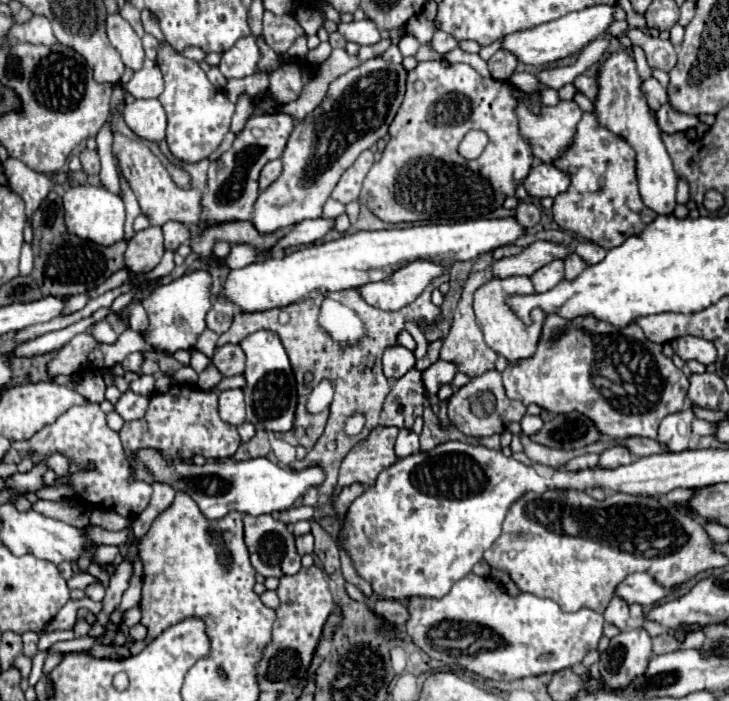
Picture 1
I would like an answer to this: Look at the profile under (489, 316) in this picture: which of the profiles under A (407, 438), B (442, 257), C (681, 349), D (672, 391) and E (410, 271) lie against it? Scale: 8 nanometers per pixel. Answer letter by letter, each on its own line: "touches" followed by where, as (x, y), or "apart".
A: apart
B: apart
C: apart
D: touches (536, 345)
E: apart

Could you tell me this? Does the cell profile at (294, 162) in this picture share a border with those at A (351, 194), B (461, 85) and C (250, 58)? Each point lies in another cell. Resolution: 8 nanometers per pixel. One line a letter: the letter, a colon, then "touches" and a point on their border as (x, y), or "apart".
A: touches (347, 169)
B: touches (399, 106)
C: apart

